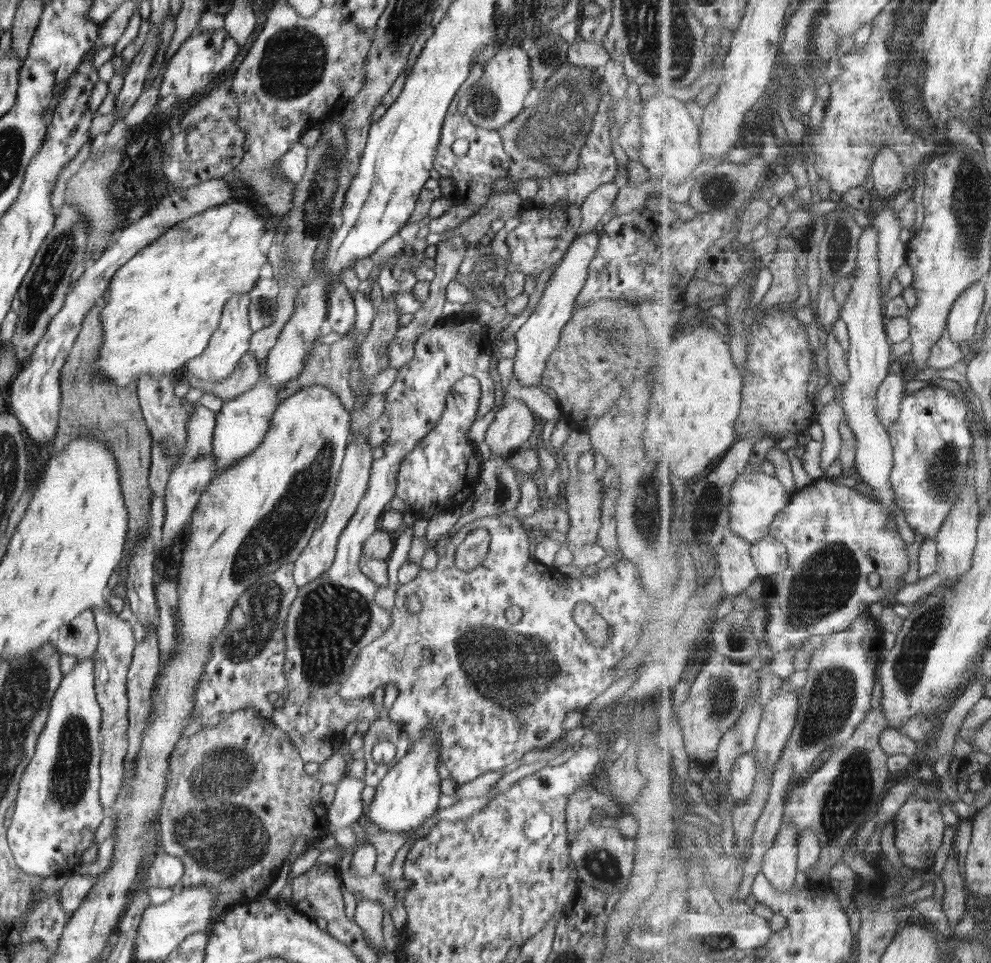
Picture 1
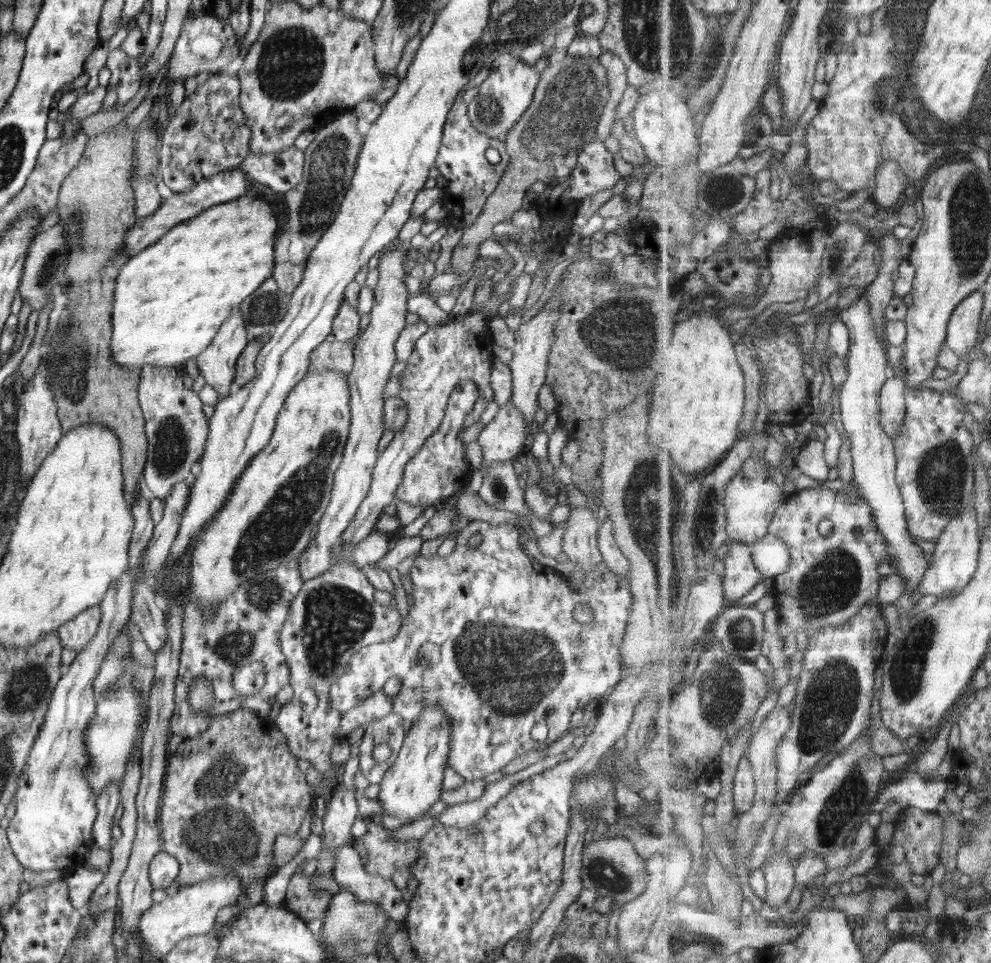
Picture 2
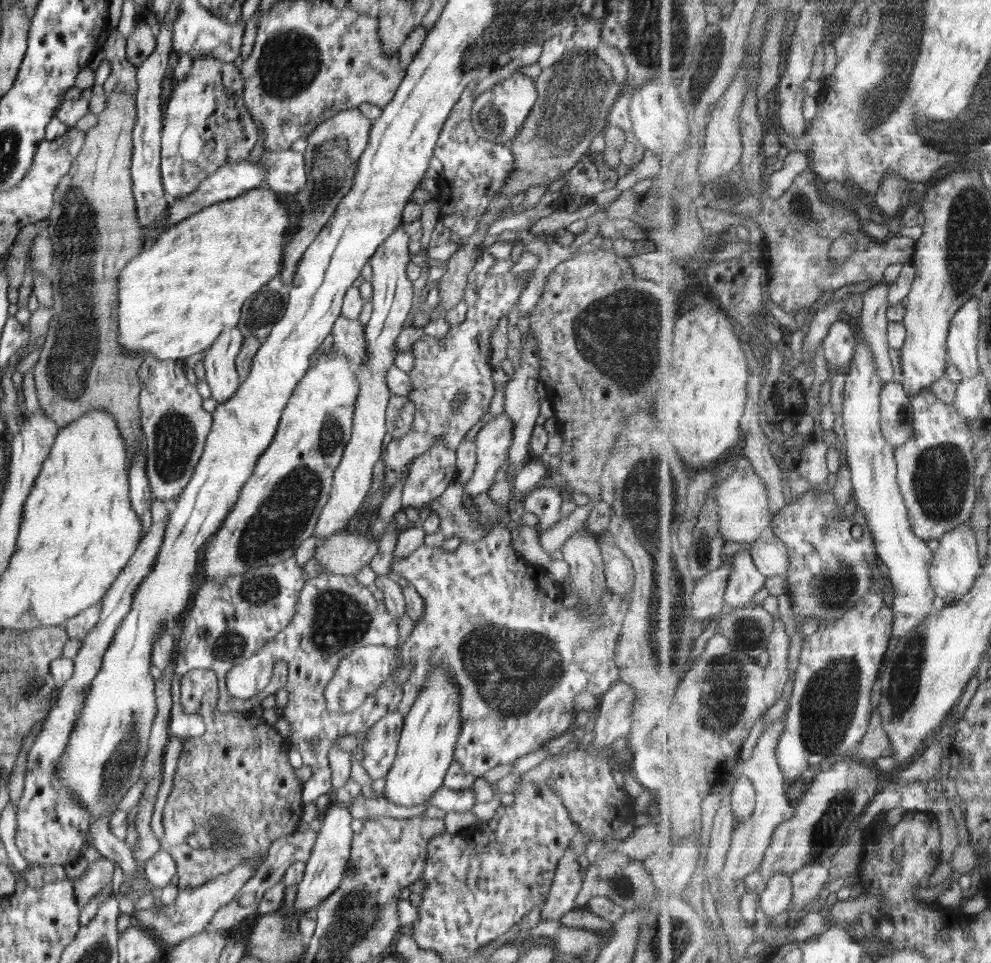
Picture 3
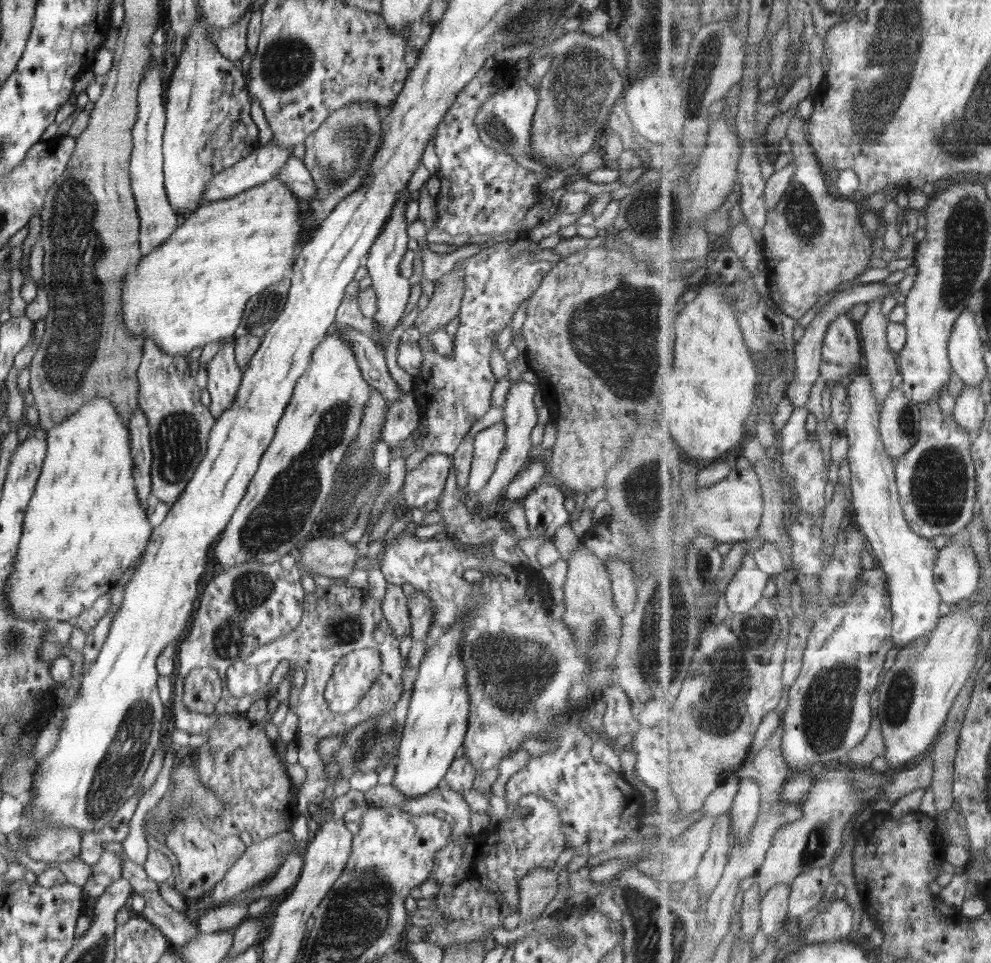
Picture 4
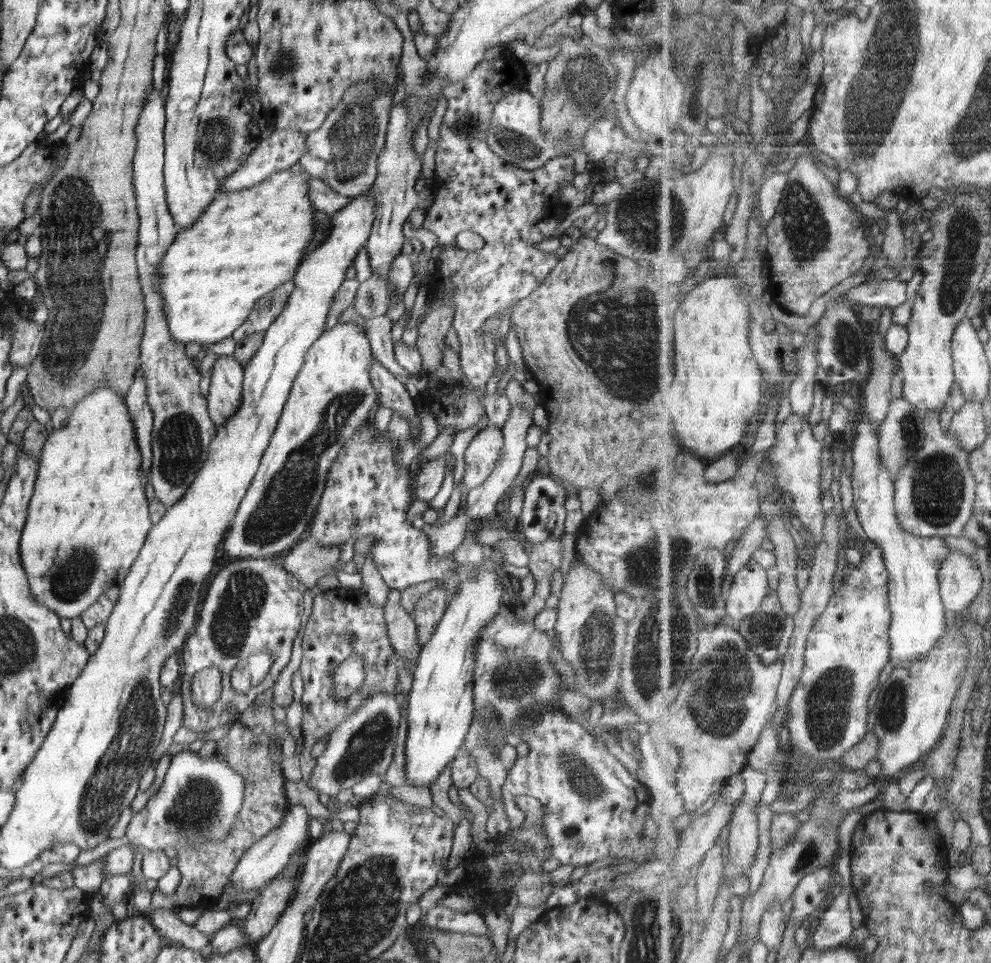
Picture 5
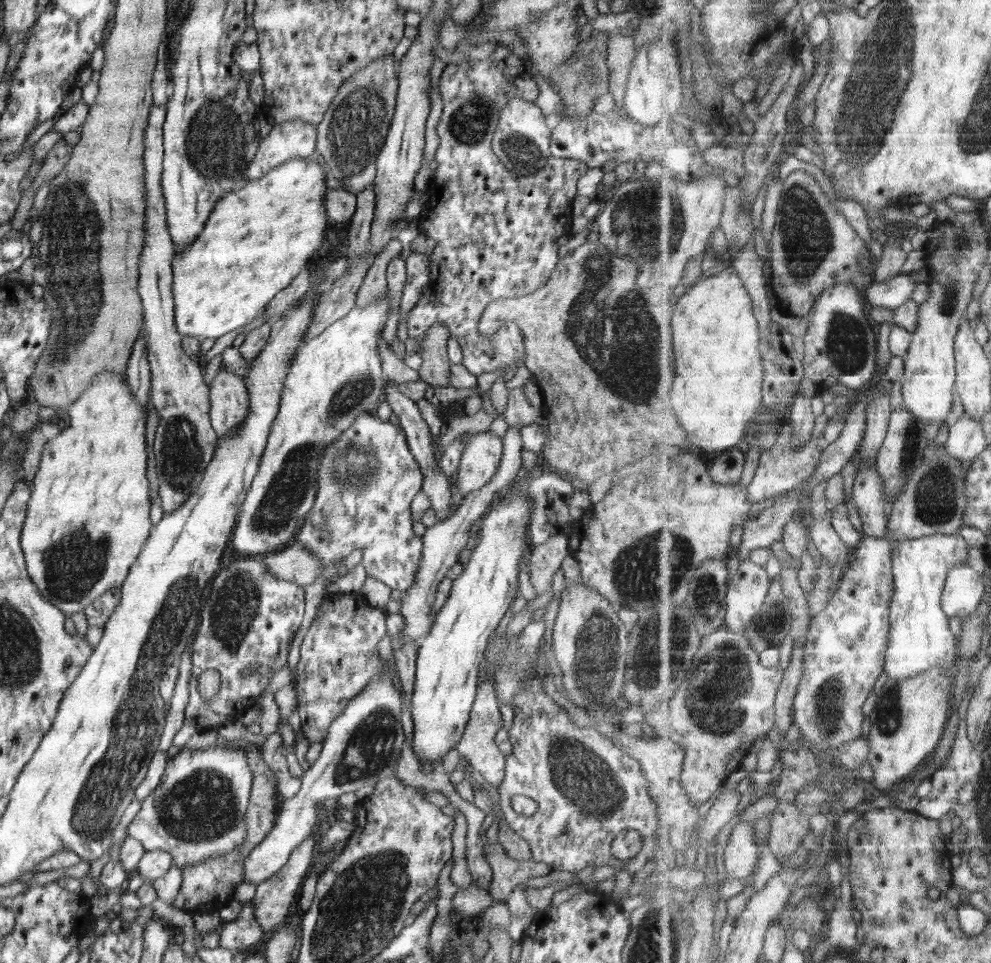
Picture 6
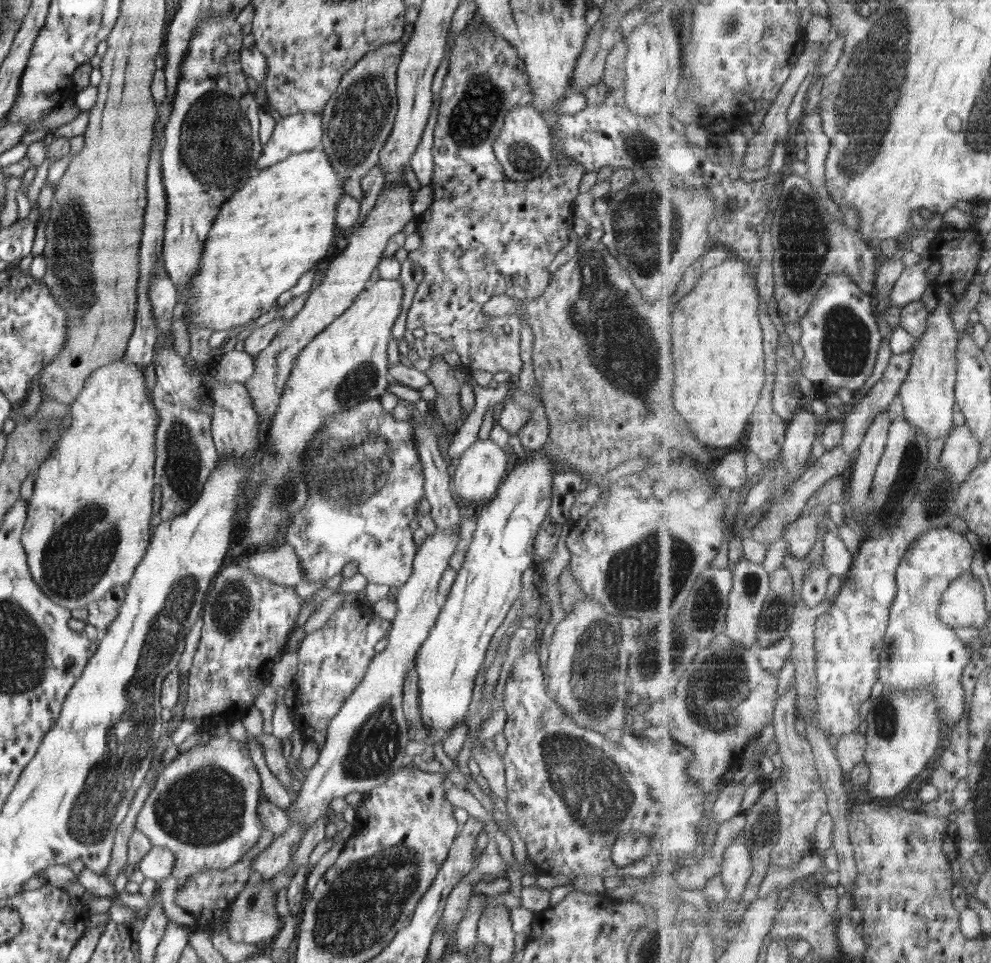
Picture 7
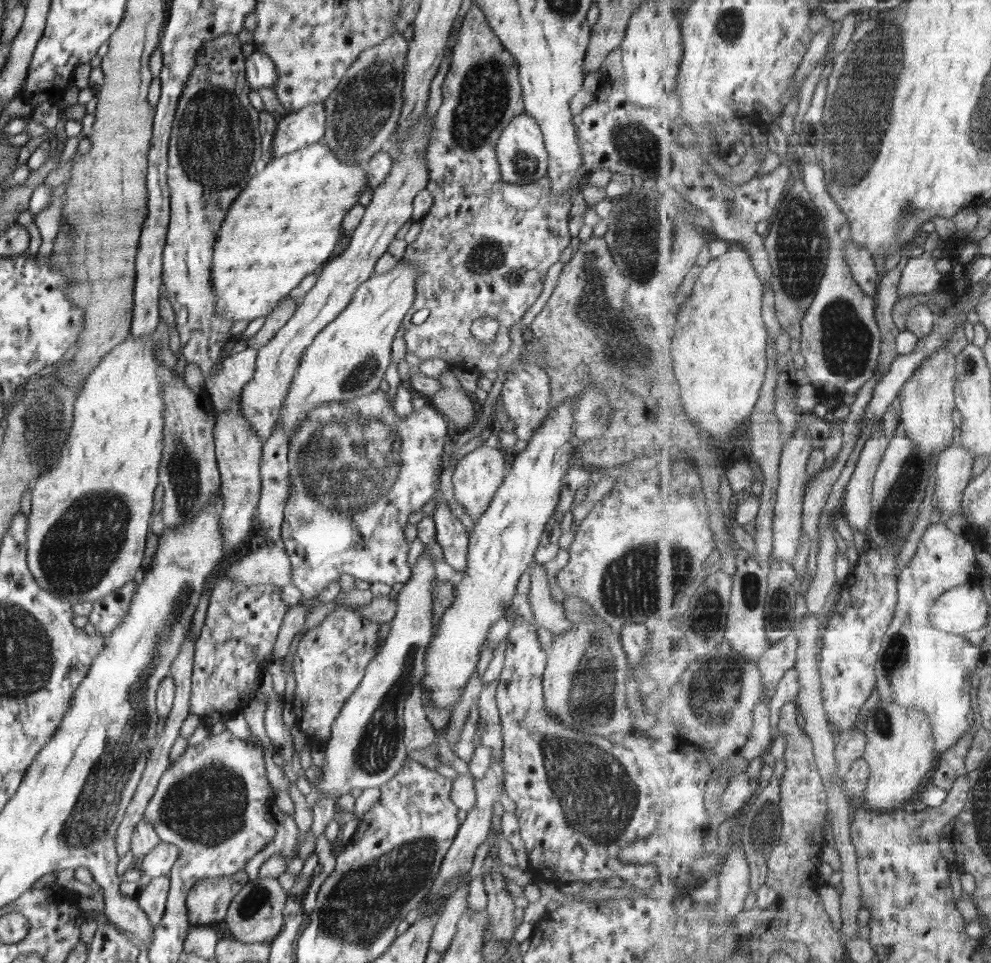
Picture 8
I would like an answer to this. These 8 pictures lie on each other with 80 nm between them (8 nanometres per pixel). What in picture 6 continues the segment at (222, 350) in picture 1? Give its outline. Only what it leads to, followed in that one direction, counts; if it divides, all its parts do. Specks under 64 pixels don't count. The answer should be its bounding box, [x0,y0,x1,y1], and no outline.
[209,363,250,439]

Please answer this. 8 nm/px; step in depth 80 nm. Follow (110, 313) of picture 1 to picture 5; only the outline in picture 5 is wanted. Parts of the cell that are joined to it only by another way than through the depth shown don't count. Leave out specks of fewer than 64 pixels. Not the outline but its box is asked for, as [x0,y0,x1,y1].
[157,169,316,346]

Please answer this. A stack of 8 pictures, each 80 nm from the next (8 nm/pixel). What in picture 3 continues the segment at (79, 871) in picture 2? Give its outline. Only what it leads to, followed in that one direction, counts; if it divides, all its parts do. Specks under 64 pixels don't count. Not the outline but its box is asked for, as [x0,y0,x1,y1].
[73,859,118,907]

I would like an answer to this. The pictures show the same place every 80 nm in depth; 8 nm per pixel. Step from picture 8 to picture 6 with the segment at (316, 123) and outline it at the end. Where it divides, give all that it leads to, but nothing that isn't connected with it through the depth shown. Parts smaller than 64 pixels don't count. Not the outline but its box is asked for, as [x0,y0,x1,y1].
[245,119,317,182]

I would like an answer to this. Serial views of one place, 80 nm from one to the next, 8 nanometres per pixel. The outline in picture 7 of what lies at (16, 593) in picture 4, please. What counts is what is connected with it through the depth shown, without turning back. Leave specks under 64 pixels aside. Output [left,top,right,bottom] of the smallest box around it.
[21,356,159,611]

